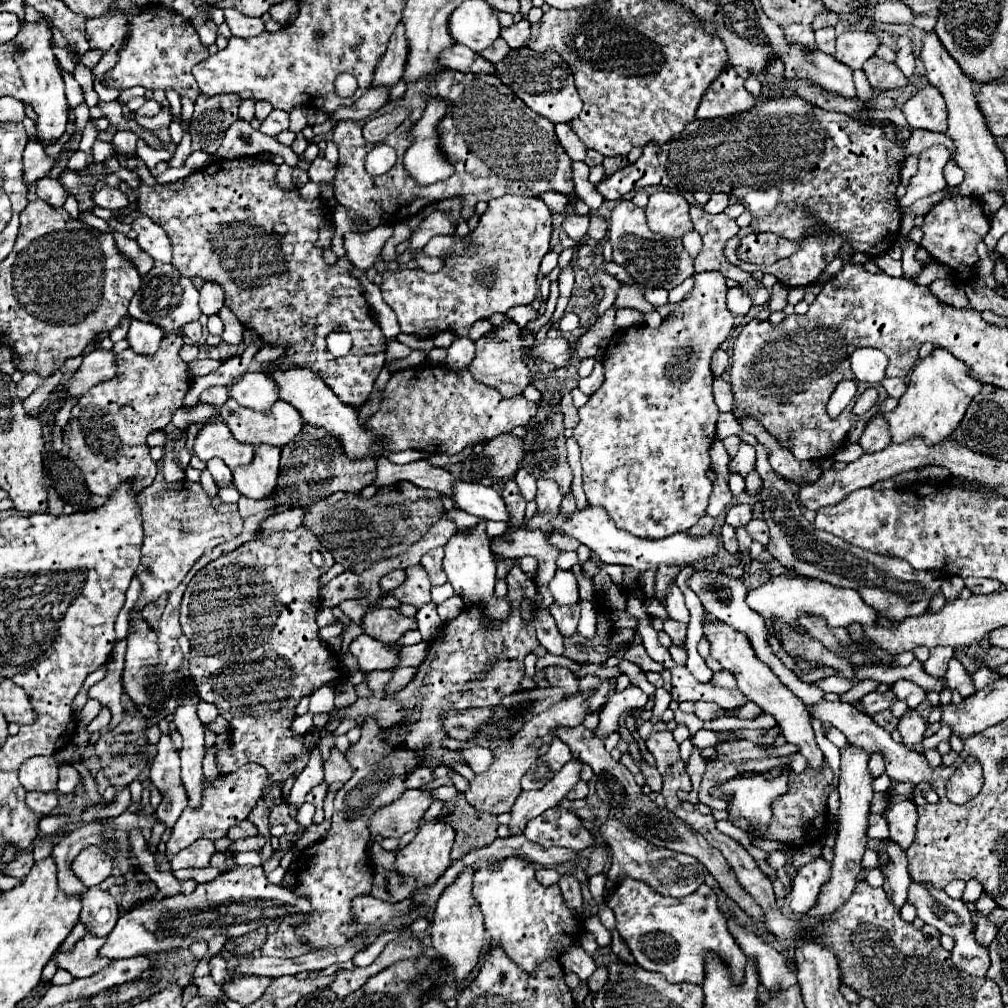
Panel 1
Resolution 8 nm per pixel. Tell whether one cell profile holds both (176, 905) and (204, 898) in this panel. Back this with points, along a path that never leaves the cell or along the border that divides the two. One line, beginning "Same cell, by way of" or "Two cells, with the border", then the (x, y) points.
Same cell, by way of (190, 903)

